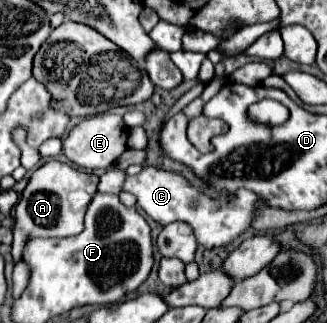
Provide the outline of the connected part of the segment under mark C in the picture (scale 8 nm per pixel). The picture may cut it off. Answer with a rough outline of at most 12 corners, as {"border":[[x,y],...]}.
{"border":[[146,167],[126,177],[154,221],[188,223],[206,249],[250,227],[254,193],[206,197],[178,173]]}

